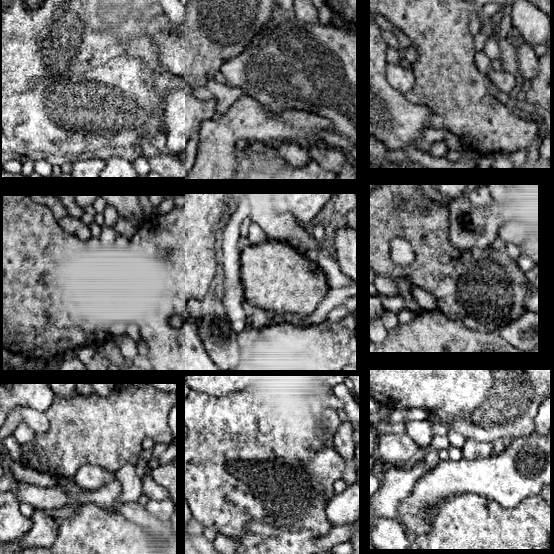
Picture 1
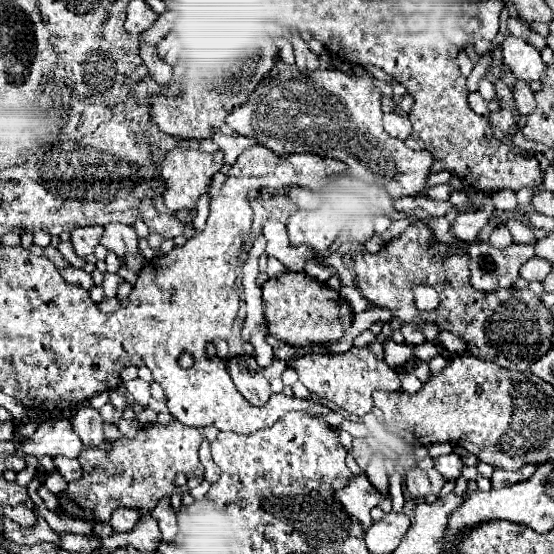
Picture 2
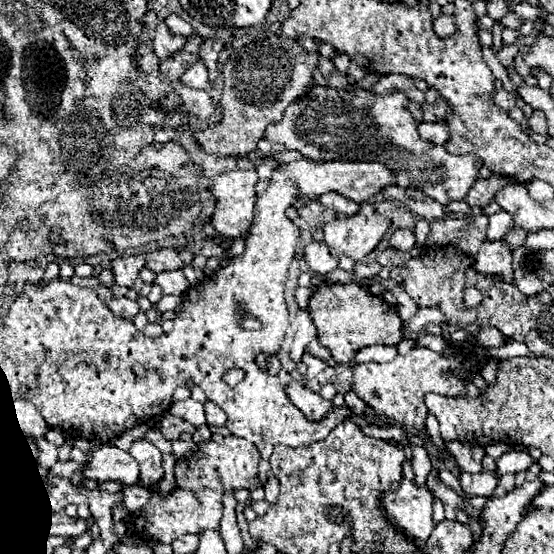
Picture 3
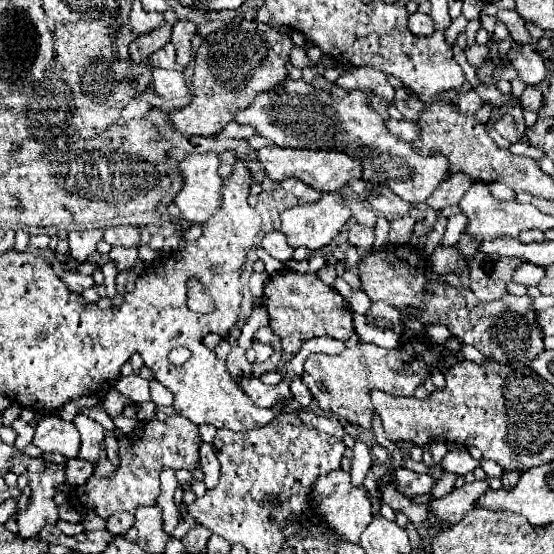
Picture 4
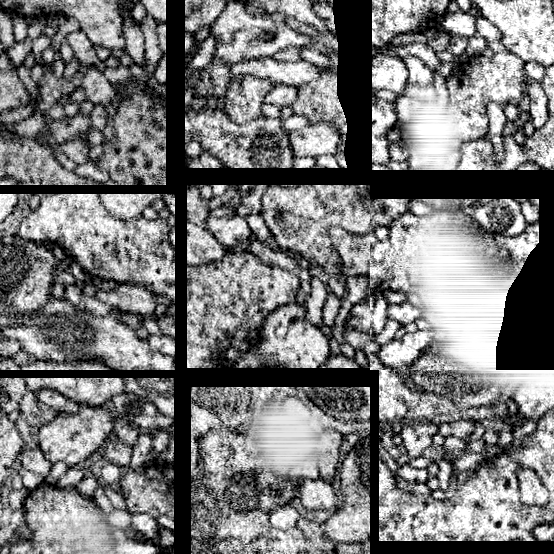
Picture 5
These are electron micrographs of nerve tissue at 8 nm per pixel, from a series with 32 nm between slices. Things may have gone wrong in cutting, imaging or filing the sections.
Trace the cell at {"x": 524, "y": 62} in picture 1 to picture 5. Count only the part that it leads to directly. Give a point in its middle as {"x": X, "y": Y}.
{"x": 99, "y": 117}

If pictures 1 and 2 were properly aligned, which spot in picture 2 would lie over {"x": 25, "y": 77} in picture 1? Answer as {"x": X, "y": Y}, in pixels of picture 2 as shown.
{"x": 17, "y": 150}

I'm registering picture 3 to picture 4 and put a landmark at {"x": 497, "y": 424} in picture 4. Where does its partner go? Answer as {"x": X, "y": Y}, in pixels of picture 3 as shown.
{"x": 553, "y": 419}

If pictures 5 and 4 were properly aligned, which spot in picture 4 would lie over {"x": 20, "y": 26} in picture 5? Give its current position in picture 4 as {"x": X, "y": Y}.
{"x": 454, "y": 5}

